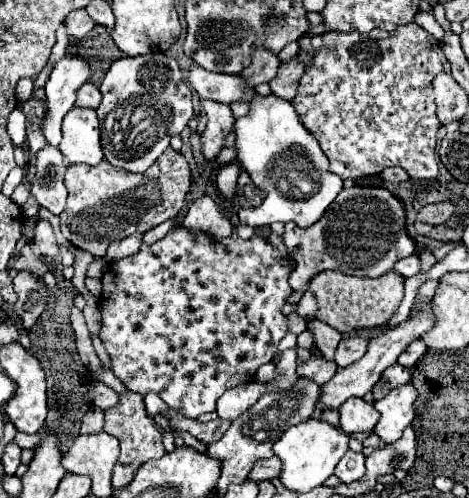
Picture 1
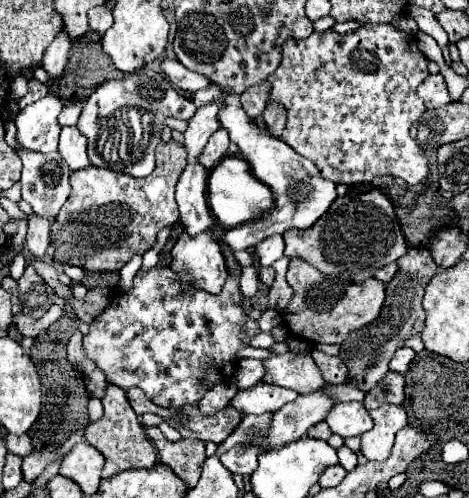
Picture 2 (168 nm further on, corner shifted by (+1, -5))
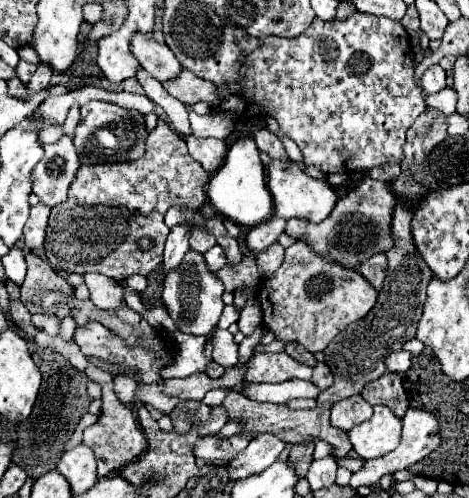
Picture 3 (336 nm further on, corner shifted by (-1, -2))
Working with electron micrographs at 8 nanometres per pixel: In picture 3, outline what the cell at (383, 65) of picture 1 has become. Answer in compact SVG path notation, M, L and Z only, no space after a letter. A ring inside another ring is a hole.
M354 12L342 22L324 22L316 18L312 26L296 38L266 38L262 48L248 56L246 66L242 68L242 78L234 84L212 84L190 70L182 70L178 78L168 80L162 86L170 96L184 104L206 100L212 108L216 106L224 112L234 110L238 116L272 116L280 124L280 130L298 144L304 164L316 166L324 174L362 174L384 164L402 166L406 130L426 110L424 94L414 80L414 52L408 32L396 20L362 12ZM328 50L336 50L336 54L342 56L330 60Z

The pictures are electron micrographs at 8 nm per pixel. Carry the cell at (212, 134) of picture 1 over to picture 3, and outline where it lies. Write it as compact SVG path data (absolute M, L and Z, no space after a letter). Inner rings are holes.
M188 136L186 144L188 144L188 150L190 150L190 156L194 160L198 160L208 174L214 174L218 170L218 166L224 162L226 152L228 152L226 140L218 140L218 138Z

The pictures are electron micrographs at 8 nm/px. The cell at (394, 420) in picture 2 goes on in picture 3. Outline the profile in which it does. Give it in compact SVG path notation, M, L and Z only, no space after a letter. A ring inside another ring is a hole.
M374 406L374 416L368 422L352 428L348 436L358 456L370 460L394 450L400 442L400 430L400 416L394 416L394 412L390 412L386 406Z

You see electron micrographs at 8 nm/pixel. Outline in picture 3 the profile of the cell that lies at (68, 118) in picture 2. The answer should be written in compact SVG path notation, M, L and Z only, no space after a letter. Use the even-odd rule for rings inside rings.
M44 126L42 128L42 132L40 132L40 142L44 142L44 144L50 144L50 142L56 142L58 138L62 138L64 136L64 132L62 132L62 128L60 126Z

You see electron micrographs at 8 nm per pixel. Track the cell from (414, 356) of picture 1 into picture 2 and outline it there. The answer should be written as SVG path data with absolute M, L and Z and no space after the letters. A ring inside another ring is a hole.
M408 347L398 349L398 351L394 353L394 357L390 359L390 363L388 363L390 371L406 373L406 371L408 371L408 365L410 365L410 361L412 361L412 357L414 357L414 351L412 351L412 349L408 349Z

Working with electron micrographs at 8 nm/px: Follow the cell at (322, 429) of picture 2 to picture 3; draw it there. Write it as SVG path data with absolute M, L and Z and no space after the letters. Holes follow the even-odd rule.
M307 441L294 445L289 455L289 462L296 466L296 473L300 477L304 477L313 461L312 454L314 451L314 442Z

